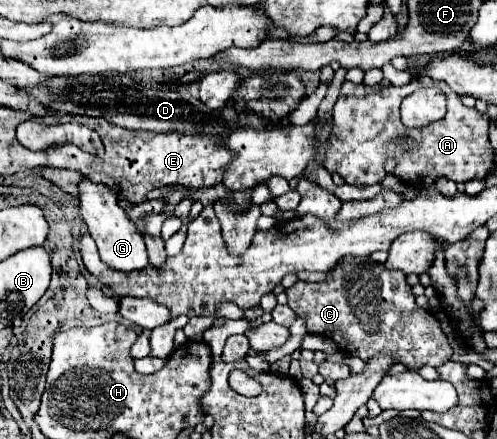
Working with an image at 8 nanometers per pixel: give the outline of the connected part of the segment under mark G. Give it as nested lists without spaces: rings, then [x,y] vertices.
[[[83,179],[79,183],[79,193],[81,193],[79,195],[81,215],[87,223],[87,229],[89,229],[91,237],[95,239],[95,243],[99,247],[99,255],[101,255],[103,263],[107,263],[111,269],[117,269],[117,271],[123,271],[123,273],[145,269],[149,265],[149,259],[147,259],[147,249],[145,249],[143,235],[127,219],[125,209],[121,209],[119,203],[117,203],[117,197],[105,185],[93,183],[89,179]]]

